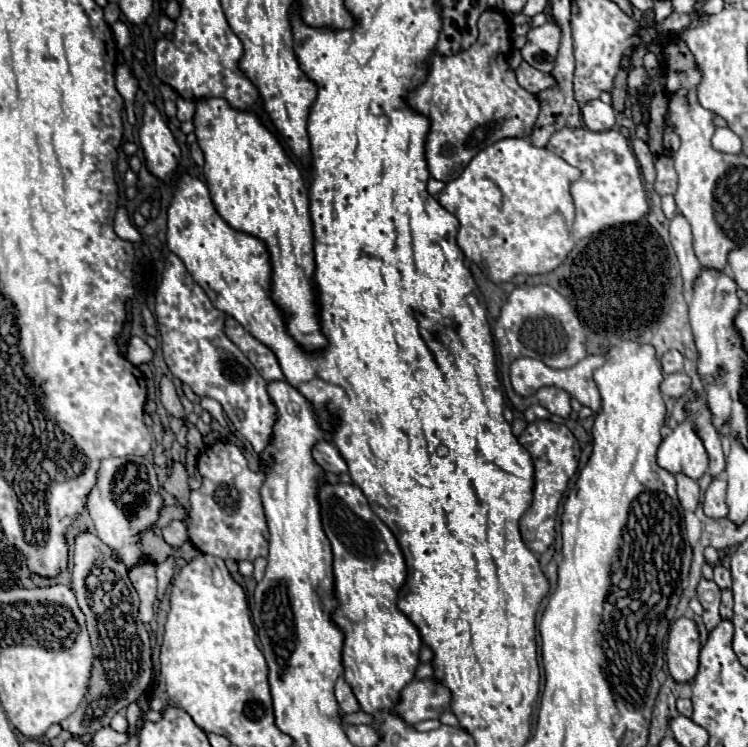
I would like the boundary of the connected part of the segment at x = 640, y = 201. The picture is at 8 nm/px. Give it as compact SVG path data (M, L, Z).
M564 127L550 137L546 147L552 153L560 155L566 163L582 171L578 183L572 185L572 197L576 203L576 221L574 221L576 239L584 239L594 233L600 233L604 227L610 225L636 223L648 213L646 191L638 171L636 155L628 139L622 137L616 129L596 133L586 127L576 127L576 129Z

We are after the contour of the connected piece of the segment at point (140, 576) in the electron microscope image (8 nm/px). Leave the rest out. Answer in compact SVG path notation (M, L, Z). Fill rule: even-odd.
M148 559L128 569L128 577L134 589L140 595L140 613L138 619L142 623L150 623L154 617L154 597L156 597L156 565Z

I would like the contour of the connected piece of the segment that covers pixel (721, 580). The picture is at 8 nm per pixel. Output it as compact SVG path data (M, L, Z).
M716 565L714 567L714 583L720 587L720 589L730 589L732 587L732 577L730 577L730 571L722 565Z

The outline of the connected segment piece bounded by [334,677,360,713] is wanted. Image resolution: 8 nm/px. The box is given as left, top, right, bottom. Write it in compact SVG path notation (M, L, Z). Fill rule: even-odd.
M340 677L336 681L336 701L338 701L338 707L344 711L344 713L352 713L352 711L358 711L360 705L358 705L358 699L354 697L350 685L346 683L344 677Z

